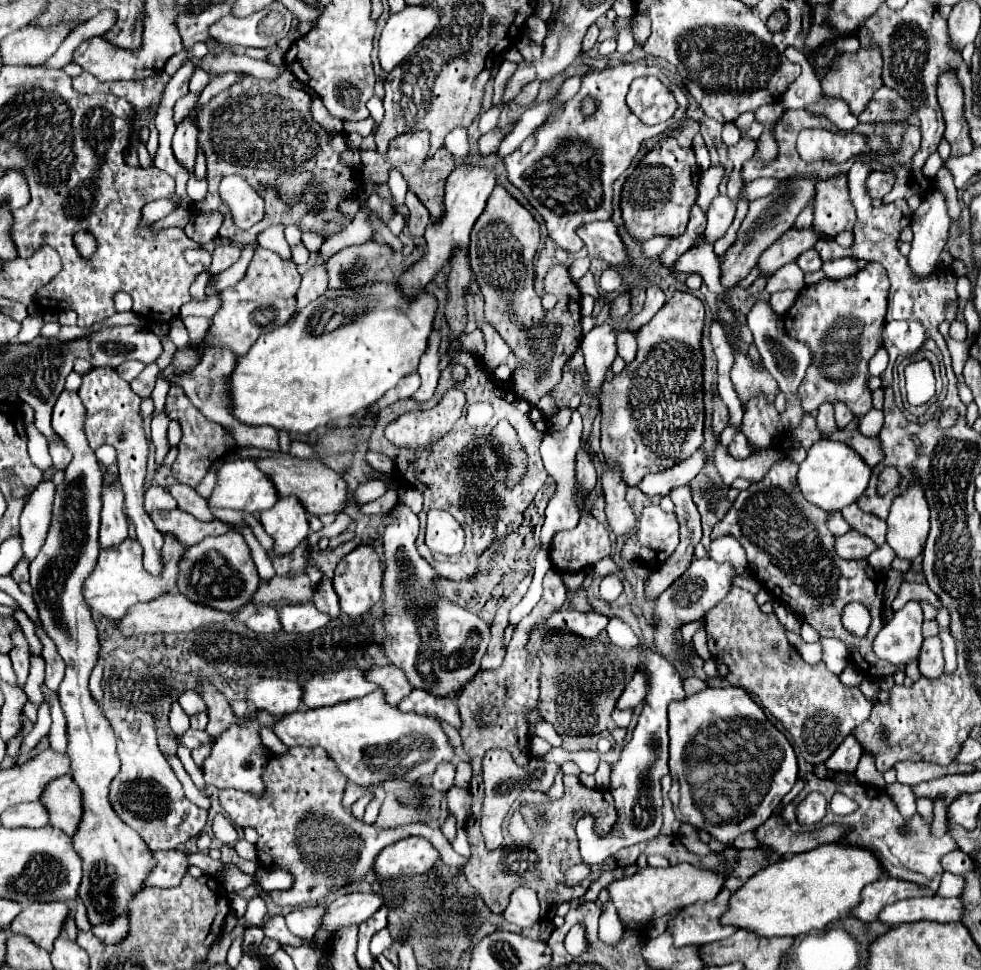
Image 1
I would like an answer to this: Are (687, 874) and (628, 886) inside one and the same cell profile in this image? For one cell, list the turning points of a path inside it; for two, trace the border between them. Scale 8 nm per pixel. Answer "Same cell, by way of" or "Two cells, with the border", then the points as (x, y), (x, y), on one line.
Same cell, by way of (658, 877)

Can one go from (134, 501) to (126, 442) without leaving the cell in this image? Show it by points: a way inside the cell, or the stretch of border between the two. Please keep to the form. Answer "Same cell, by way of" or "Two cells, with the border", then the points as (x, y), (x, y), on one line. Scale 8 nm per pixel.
Same cell, by way of (126, 471)

